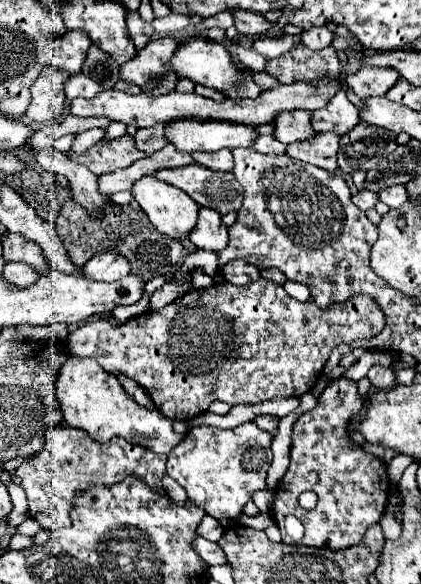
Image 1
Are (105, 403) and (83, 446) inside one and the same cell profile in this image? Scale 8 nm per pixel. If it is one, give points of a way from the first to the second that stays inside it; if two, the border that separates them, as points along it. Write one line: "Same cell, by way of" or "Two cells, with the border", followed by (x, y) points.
Two cells, with the border (64, 424), (83, 430), (93, 441), (104, 442), (111, 440), (113, 437), (122, 437), (123, 439), (130, 440), (132, 444), (145, 447)

